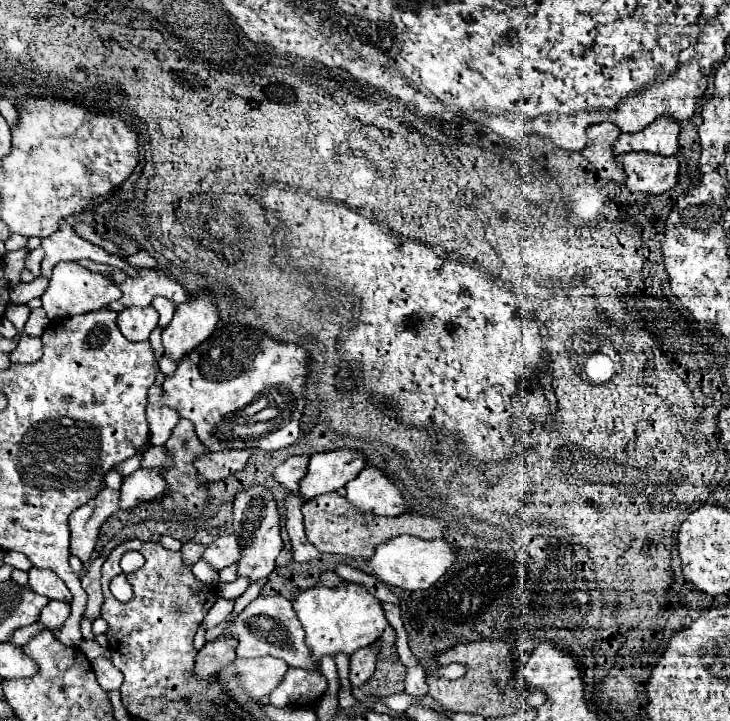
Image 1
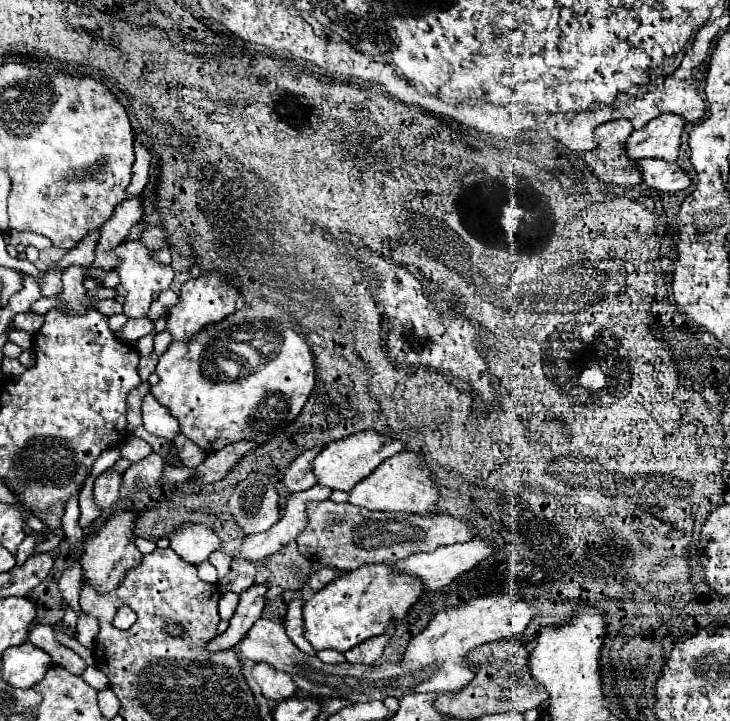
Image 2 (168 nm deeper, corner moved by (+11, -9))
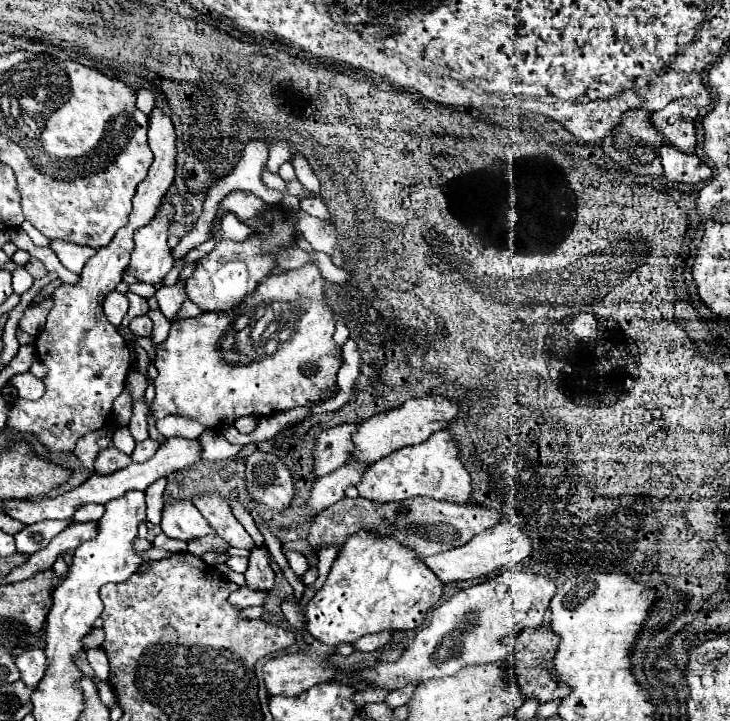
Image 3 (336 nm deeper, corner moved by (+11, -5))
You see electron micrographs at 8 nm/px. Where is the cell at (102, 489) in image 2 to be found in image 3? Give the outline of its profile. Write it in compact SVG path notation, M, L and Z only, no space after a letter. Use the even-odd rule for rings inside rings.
M107 446L95 458L95 472L97 474L113 474L129 464L131 464L131 458L127 454L123 454L115 446Z

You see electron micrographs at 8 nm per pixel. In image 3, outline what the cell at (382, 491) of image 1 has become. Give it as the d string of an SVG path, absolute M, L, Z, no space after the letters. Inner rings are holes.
M449 430L433 432L425 442L395 450L377 460L357 486L359 496L375 502L399 502L411 496L427 496L433 500L447 500L465 504L471 494L471 476L459 460L459 442Z

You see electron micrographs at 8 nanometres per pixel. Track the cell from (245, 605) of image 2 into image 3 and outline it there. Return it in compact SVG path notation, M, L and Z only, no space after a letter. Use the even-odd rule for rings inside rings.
M255 546L249 556L249 568L245 572L247 586L253 590L271 590L275 574L271 570L271 554L265 546Z

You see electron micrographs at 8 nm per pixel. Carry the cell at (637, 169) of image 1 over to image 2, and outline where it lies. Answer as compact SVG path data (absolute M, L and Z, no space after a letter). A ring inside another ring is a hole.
M641 160L641 178L647 188L659 190L659 192L677 192L691 184L689 176L679 168L677 162L661 162L661 160Z

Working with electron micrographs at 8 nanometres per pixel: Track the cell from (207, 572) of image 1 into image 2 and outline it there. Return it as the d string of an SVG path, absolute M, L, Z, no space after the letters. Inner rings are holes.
M207 560L197 566L198 577L207 583L217 583L218 574L215 567Z

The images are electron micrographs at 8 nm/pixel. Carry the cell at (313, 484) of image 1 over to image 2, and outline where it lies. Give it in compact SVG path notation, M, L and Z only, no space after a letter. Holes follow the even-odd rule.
M373 430L361 432L361 434L355 434L355 436L349 436L349 438L341 440L341 442L331 442L329 446L325 446L317 454L317 458L313 460L313 474L317 478L317 484L327 486L331 490L349 492L359 480L369 476L383 460L387 460L389 456L395 456L403 448L405 446L401 442L391 440L387 436L379 436Z

